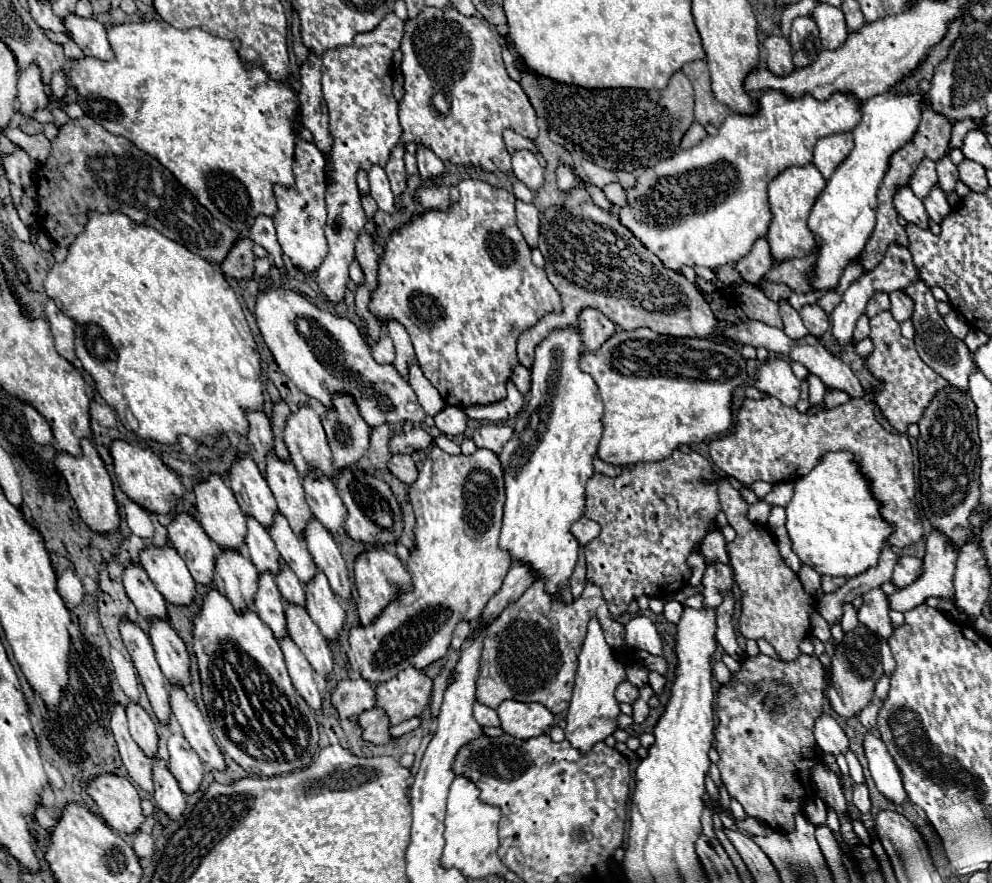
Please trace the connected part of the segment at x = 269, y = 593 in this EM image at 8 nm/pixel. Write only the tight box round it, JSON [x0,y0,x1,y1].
[254,571,286,639]

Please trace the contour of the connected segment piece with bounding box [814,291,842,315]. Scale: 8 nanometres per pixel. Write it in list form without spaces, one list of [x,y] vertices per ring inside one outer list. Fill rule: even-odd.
[[[828,291],[828,293],[826,293],[824,297],[820,297],[814,305],[818,305],[820,309],[824,309],[826,315],[830,315],[830,313],[834,311],[834,307],[840,303],[840,299],[842,299],[842,297],[840,297],[836,291]]]

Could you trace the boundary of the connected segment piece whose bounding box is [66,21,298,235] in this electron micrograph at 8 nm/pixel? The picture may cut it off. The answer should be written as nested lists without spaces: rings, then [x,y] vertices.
[[[142,21],[142,23],[122,23],[122,25],[114,25],[108,29],[108,41],[110,47],[114,51],[114,59],[112,61],[102,61],[96,57],[80,57],[74,59],[70,69],[66,71],[68,77],[68,85],[72,89],[76,89],[78,93],[78,105],[82,107],[82,111],[96,119],[96,123],[100,123],[104,129],[108,129],[114,135],[124,135],[126,139],[130,139],[132,143],[136,143],[136,147],[140,147],[144,153],[152,155],[154,159],[158,159],[168,171],[172,171],[172,175],[176,175],[176,179],[192,193],[196,195],[196,201],[200,205],[204,205],[214,219],[224,221],[228,227],[232,227],[234,231],[238,231],[240,235],[246,235],[254,223],[254,219],[258,215],[274,215],[276,213],[276,201],[274,201],[274,193],[272,193],[272,185],[280,183],[284,187],[290,187],[294,183],[294,175],[292,175],[292,163],[294,163],[294,133],[292,133],[292,119],[298,111],[298,97],[296,93],[280,81],[272,81],[262,69],[258,67],[244,67],[238,59],[238,45],[234,41],[226,41],[220,37],[214,37],[206,31],[202,31],[200,27],[194,29],[186,29],[186,31],[178,31],[172,25],[168,25],[166,21]]]

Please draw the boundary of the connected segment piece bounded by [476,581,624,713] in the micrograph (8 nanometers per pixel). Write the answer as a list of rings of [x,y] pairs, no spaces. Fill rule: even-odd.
[[[536,581],[532,587],[514,603],[510,603],[496,621],[492,621],[484,633],[484,647],[480,655],[480,675],[476,681],[476,701],[496,709],[504,699],[514,699],[522,703],[542,703],[546,709],[552,713],[560,713],[568,709],[570,699],[572,699],[572,689],[574,689],[574,673],[576,673],[576,659],[586,635],[586,625],[590,617],[598,617],[602,629],[606,631],[606,641],[608,645],[616,651],[624,651],[624,625],[614,621],[608,613],[606,601],[600,593],[600,589],[592,583],[586,583],[584,593],[572,603],[564,605],[560,599],[548,597],[544,593],[544,583]]]

